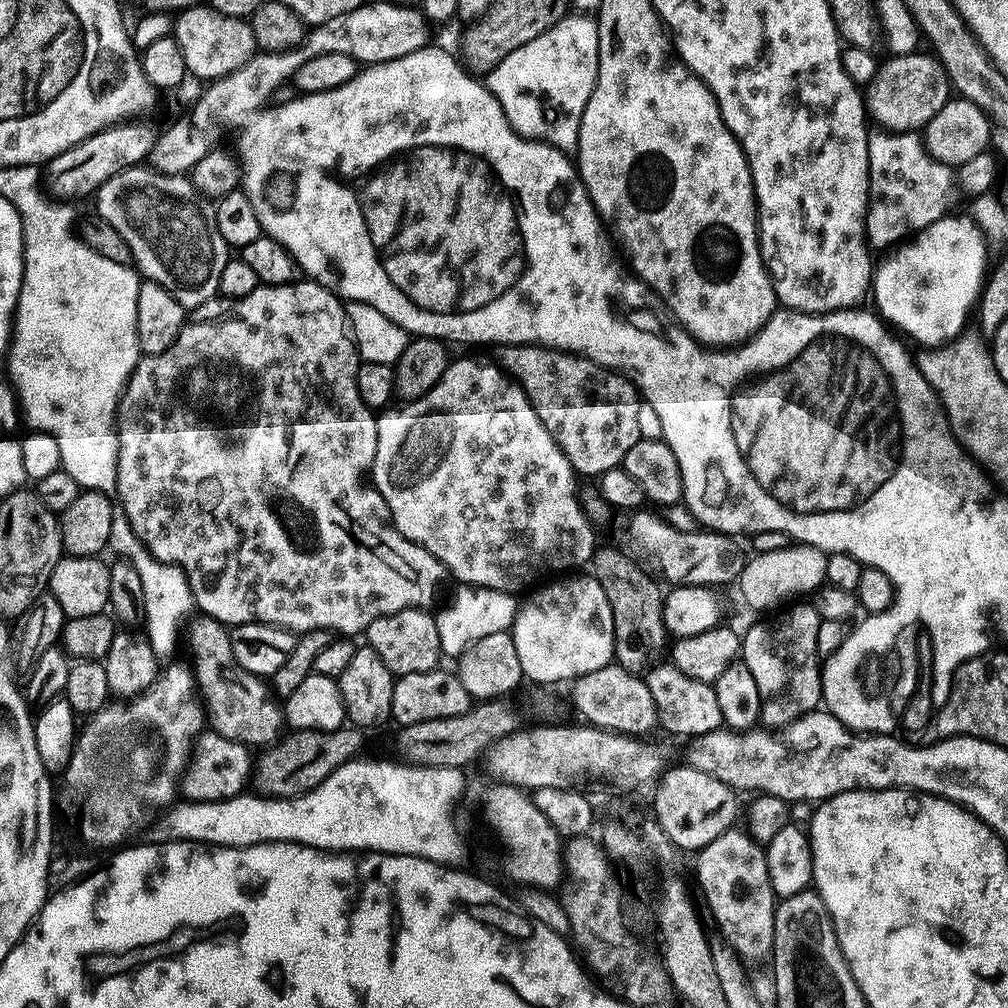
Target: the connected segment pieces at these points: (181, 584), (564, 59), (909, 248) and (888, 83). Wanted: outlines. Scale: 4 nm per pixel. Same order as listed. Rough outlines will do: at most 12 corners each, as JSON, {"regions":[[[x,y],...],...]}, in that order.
{"regions":[[[120,510],[110,548],[137,571],[146,635],[170,655],[194,612],[181,568],[150,555]],[[568,14],[486,80],[513,132],[575,153],[596,20]],[[943,216],[901,243],[870,289],[920,346],[963,333],[984,291],[985,233]],[[889,55],[866,85],[883,129],[923,129],[950,85],[935,55]]]}

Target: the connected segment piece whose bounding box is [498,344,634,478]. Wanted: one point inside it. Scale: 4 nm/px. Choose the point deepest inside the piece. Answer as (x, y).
(562, 388)

